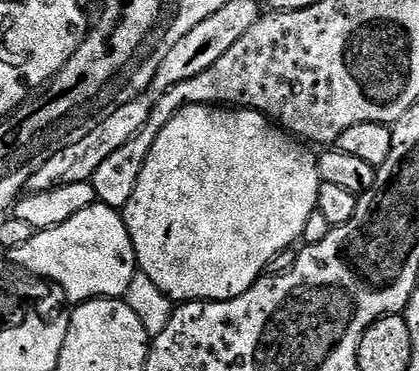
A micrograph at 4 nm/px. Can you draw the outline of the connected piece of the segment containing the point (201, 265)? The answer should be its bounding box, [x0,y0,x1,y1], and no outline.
[122,106,321,303]

